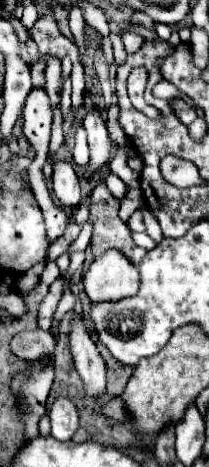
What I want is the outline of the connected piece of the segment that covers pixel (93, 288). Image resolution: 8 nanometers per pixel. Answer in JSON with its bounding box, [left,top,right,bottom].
[82,249,140,301]

